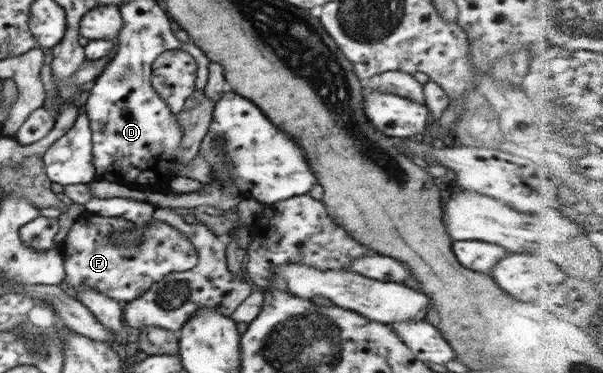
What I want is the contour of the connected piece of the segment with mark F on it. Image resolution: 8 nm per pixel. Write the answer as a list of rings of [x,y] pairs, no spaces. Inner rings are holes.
[[[85,210],[79,215],[61,245],[66,282],[70,292],[95,288],[117,303],[129,303],[141,296],[173,272],[192,270],[198,263],[198,253],[191,241],[173,226],[153,219],[142,232],[141,244],[121,248],[111,242],[112,236],[122,230],[132,230],[136,224],[123,217],[99,216]]]

